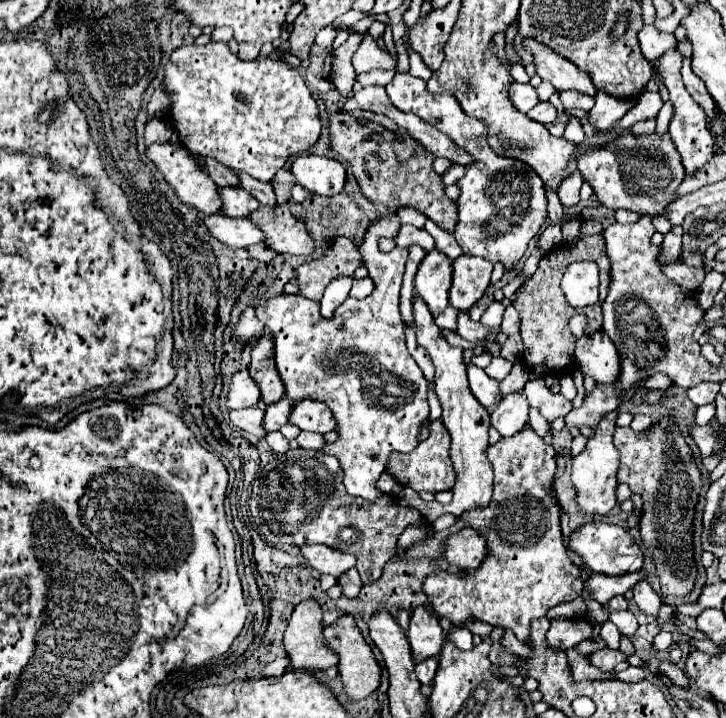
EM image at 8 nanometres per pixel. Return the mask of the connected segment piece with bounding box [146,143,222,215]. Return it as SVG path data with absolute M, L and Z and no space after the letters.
M164 143L164 145L150 145L146 149L146 155L148 155L148 159L152 159L152 163L156 165L156 169L164 177L164 181L174 189L174 193L178 195L178 199L182 203L194 207L200 215L210 215L210 213L216 213L220 209L222 203L218 199L214 181L200 169L196 157L192 157L186 149L174 151L174 147L170 147L168 143Z

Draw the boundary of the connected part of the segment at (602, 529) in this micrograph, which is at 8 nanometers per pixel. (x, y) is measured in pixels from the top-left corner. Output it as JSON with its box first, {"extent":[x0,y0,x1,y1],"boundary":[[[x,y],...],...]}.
{"extent":[568,521,644,575],"boundary":[[[604,521],[584,523],[576,531],[572,531],[568,539],[568,551],[574,559],[582,561],[592,573],[604,573],[604,575],[624,575],[624,573],[640,571],[644,561],[642,549],[634,543],[628,531]]]}

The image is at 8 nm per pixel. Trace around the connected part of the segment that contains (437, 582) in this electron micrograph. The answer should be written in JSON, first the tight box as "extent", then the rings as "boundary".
{"extent":[424,427,580,641],"boundary":[[[530,427],[520,431],[514,437],[502,437],[496,445],[488,447],[488,459],[494,465],[494,495],[488,507],[476,507],[472,511],[462,513],[462,521],[466,521],[474,531],[486,537],[486,557],[476,571],[454,571],[444,569],[430,573],[424,579],[424,593],[428,597],[430,615],[438,619],[448,619],[454,625],[464,625],[466,621],[482,621],[488,625],[508,627],[516,633],[520,641],[528,639],[530,619],[544,617],[552,607],[574,599],[574,581],[580,577],[580,569],[570,561],[562,529],[560,517],[562,507],[556,499],[554,481],[556,481],[556,451],[552,445],[546,445],[542,437],[538,437]]]}

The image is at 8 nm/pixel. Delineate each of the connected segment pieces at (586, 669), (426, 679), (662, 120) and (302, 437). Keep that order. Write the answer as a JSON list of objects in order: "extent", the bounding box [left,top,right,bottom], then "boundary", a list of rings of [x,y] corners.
[{"extent":[566,649,614,681],"boundary":[[[568,649],[566,651],[568,657],[568,665],[572,669],[572,675],[576,681],[590,681],[590,679],[612,679],[614,673],[604,673],[596,667],[592,667],[588,663],[588,659],[584,655],[580,655],[576,649]]]},{"extent":[416,657,438,685],"boundary":[[[434,657],[420,661],[420,663],[416,665],[416,675],[418,675],[418,681],[420,681],[422,685],[432,683],[432,681],[434,681],[434,677],[436,677],[436,669],[438,669],[438,661],[436,661]]]},{"extent":[656,101,673,133],"boundary":[[[667,101],[662,109],[658,113],[656,119],[656,130],[659,133],[667,133],[669,129],[669,123],[673,116],[673,105],[671,101]]]},{"extent":[296,431,324,451],"boundary":[[[302,431],[296,437],[296,441],[298,441],[298,445],[302,449],[314,449],[314,451],[318,451],[318,449],[324,447],[324,437],[318,435],[318,433],[310,433],[310,431]]]}]

